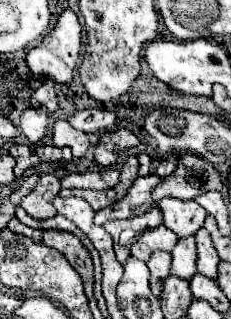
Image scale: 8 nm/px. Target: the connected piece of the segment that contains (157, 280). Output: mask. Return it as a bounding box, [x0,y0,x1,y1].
[146,250,170,296]

